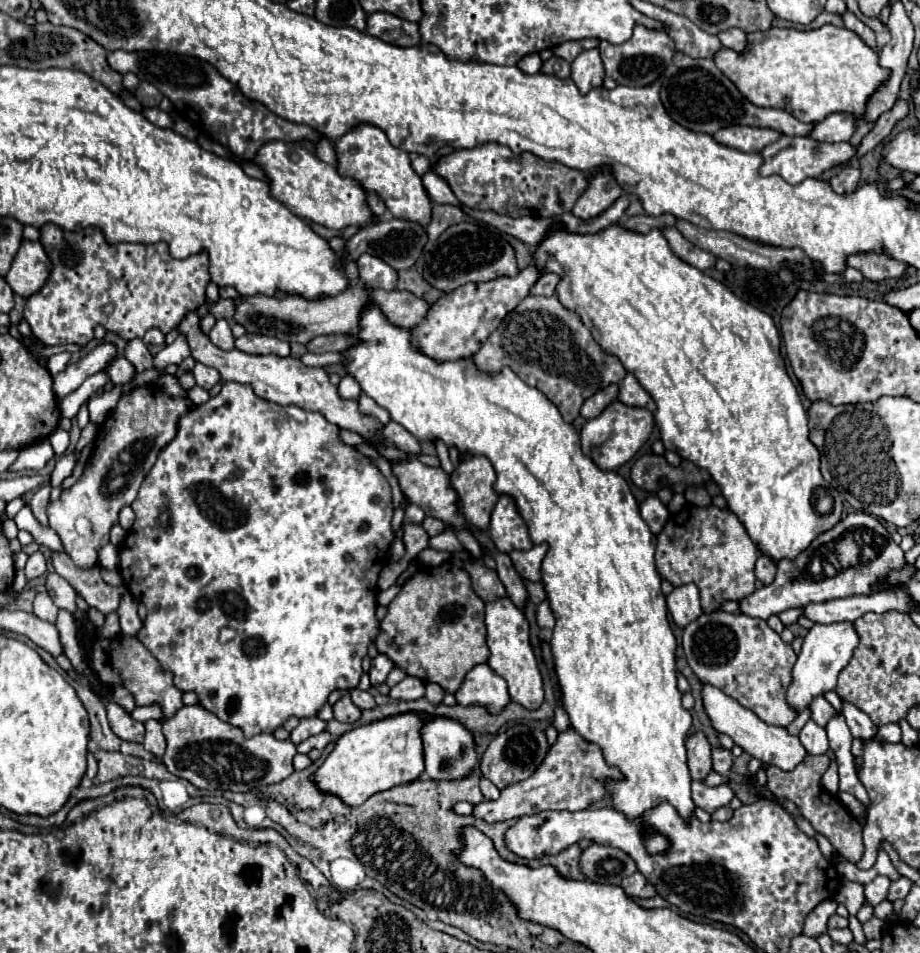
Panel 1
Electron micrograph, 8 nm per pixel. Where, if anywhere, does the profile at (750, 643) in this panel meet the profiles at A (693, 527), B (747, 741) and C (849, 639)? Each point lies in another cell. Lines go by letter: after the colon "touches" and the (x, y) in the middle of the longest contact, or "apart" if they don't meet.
A: touches (712, 611)
B: touches (743, 705)
C: touches (788, 686)

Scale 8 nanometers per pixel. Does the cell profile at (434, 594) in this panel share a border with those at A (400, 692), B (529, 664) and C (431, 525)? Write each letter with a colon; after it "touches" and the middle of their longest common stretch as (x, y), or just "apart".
A: touches (416, 677)
B: touches (486, 633)
C: apart

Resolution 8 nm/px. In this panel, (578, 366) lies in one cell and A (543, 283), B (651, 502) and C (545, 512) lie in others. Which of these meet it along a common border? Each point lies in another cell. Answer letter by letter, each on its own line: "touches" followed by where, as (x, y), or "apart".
A: touches (541, 295)
B: apart
C: touches (524, 383)

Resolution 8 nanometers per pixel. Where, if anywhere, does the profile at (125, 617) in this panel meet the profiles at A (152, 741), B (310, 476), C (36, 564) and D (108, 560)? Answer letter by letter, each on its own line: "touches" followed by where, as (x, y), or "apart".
A: apart
B: touches (132, 595)
C: apart
D: apart

